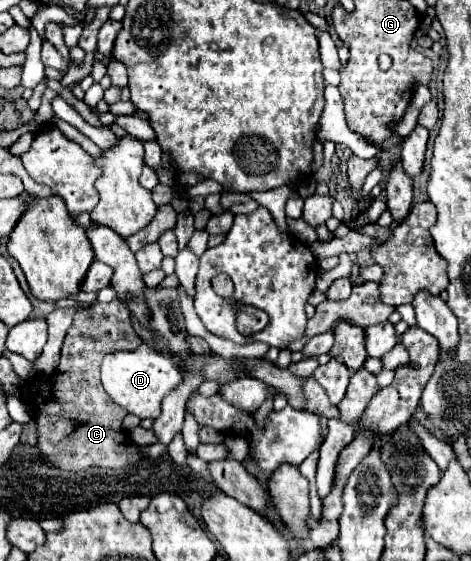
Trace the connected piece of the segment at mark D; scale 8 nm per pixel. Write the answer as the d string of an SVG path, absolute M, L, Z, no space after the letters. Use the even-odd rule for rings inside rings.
M140 344L136 350L120 350L104 356L102 360L102 384L108 396L126 408L130 414L138 418L158 418L162 398L168 394L168 390L176 388L176 384L182 382L180 372L174 368L174 364L168 358L160 358L154 354L154 350L148 344Z

